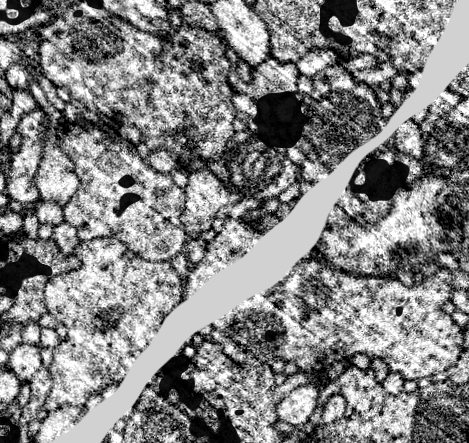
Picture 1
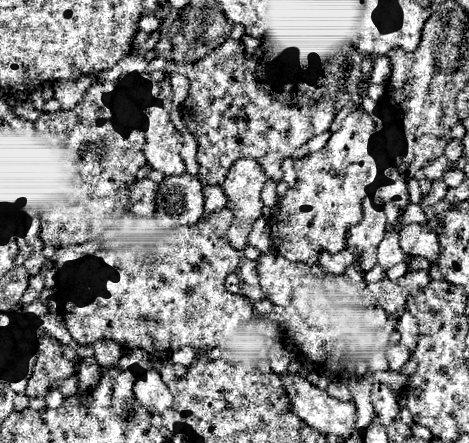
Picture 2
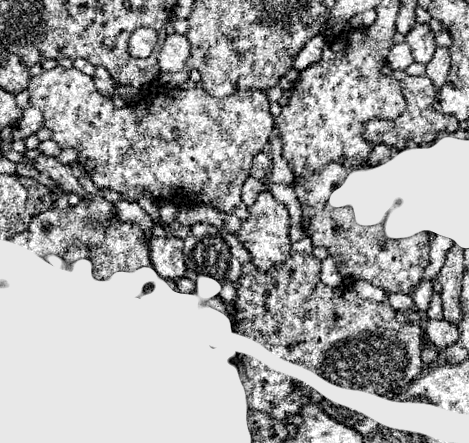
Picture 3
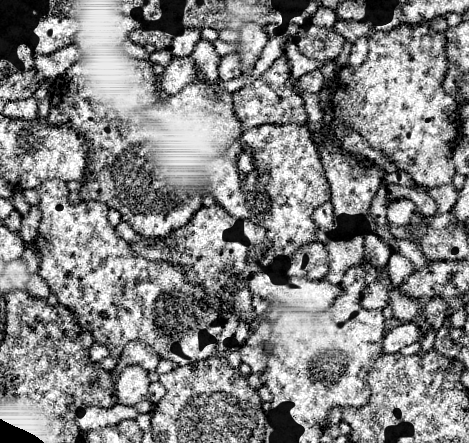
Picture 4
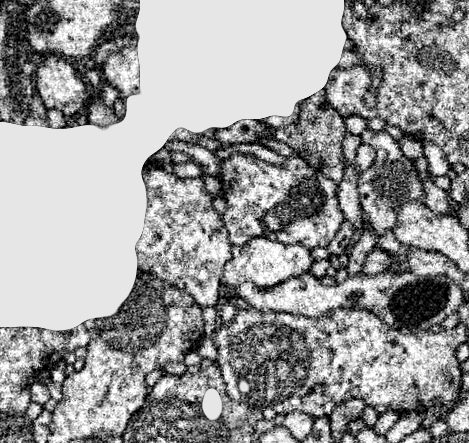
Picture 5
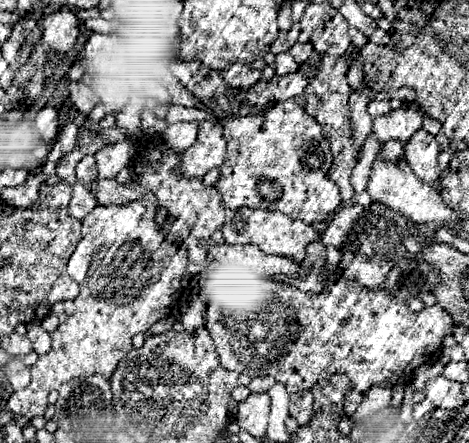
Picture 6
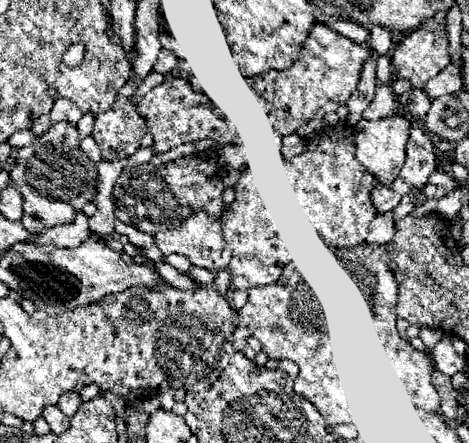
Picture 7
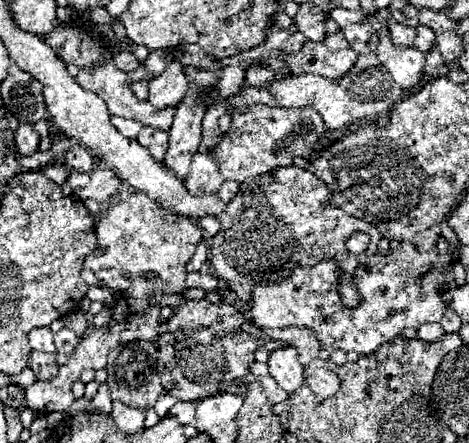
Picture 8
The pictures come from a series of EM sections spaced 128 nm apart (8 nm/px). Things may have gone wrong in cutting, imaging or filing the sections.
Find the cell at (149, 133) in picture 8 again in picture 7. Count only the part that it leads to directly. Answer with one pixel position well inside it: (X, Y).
(312, 312)

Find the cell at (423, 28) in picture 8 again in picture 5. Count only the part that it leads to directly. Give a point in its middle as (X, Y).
(435, 155)

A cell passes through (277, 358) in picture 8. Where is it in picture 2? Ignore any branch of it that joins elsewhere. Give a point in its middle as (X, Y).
(151, 392)

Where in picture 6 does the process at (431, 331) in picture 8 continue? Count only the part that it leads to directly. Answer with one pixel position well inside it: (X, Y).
(379, 398)

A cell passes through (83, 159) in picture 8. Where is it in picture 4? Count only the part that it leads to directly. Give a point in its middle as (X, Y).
(432, 312)

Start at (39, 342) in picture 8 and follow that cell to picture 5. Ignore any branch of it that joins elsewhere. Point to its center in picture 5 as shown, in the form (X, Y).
(40, 394)

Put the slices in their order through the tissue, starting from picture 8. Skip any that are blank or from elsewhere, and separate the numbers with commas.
8, 4, 6, 5, 7, 1, 3, 2

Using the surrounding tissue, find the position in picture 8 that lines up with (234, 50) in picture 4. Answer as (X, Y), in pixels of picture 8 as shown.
(376, 27)

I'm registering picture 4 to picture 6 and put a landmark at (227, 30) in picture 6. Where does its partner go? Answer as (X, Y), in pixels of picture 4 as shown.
(395, 107)

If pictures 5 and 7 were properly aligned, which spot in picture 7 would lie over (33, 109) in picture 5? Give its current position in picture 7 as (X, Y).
(451, 80)

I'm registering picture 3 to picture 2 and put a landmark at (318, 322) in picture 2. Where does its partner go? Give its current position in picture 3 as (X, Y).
(345, 101)

